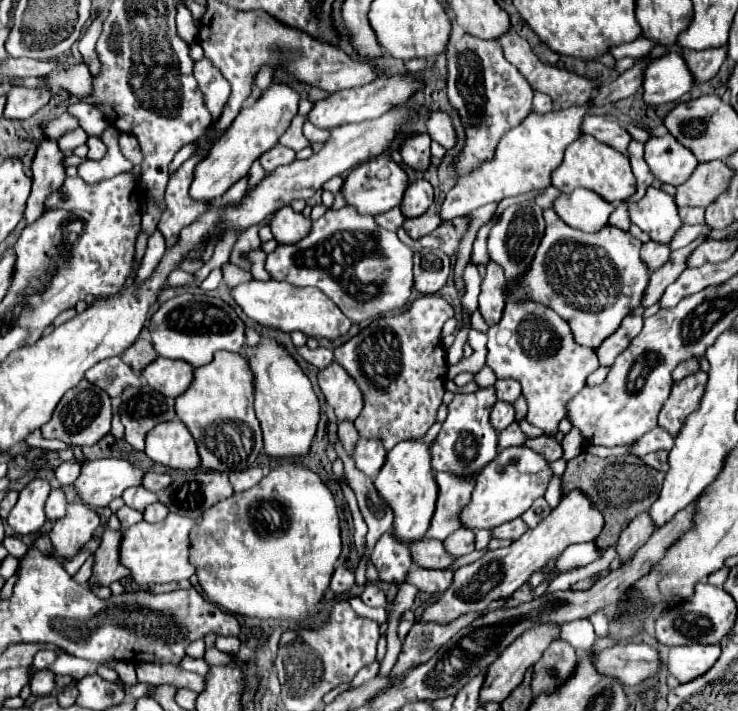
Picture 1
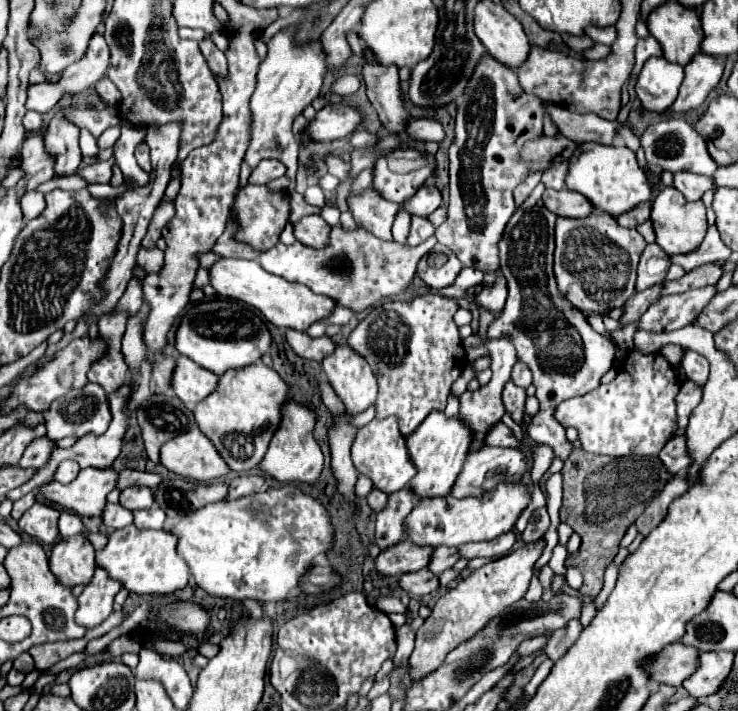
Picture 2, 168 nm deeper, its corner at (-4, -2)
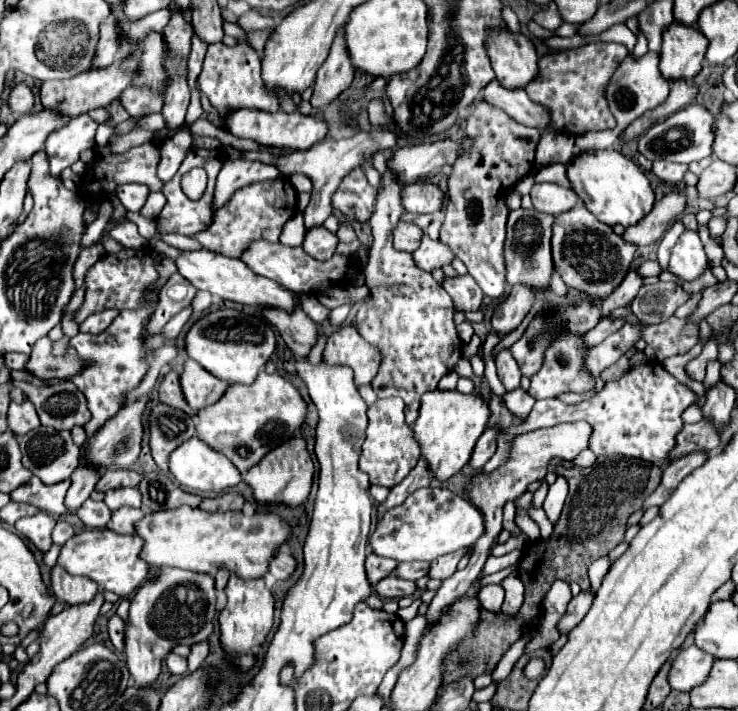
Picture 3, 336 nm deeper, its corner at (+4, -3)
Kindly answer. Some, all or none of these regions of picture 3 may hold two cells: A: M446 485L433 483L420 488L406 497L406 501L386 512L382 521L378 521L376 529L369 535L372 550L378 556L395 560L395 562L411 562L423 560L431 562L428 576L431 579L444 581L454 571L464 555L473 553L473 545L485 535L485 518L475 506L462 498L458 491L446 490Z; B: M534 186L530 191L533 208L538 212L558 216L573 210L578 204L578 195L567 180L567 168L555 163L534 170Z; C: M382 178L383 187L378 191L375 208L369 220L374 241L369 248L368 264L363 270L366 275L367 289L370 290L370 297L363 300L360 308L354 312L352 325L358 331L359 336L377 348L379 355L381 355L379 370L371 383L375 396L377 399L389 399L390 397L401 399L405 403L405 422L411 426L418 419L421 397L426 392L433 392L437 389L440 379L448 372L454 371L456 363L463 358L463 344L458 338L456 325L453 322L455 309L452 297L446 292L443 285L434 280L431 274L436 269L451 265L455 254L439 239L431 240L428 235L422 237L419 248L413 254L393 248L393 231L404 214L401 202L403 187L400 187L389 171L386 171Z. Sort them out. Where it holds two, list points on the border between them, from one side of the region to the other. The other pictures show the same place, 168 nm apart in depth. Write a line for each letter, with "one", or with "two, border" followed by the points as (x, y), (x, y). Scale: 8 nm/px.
A: two, border (472, 547), (462, 547), (445, 553), (431, 563)
B: two, border (536, 184), (539, 182), (556, 182), (559, 185), (570, 187)
C: two, border (412, 254), (413, 261), (422, 270), (431, 272)

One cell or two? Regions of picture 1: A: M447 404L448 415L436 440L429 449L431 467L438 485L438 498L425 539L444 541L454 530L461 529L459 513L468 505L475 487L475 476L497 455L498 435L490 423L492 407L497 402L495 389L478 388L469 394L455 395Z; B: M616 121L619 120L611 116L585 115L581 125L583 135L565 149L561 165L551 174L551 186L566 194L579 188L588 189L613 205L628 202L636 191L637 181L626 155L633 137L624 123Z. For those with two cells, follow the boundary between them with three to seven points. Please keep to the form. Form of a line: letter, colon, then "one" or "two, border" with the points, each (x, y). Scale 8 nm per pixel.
A: two, border (435, 472), (442, 471), (463, 477), (474, 477)
B: two, border (583, 134), (590, 134), (602, 143), (608, 144), (625, 155)

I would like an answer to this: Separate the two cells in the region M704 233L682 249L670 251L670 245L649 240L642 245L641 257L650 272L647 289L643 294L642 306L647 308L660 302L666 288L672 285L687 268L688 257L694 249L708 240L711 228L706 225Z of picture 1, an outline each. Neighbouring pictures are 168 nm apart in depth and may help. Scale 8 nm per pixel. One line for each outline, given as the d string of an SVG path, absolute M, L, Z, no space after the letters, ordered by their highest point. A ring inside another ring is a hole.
M706 225L704 233L694 239L689 245L682 249L671 251L670 258L661 268L650 272L649 282L647 282L647 289L643 294L642 306L647 308L655 303L660 302L662 294L666 292L666 288L672 285L681 273L687 268L688 257L693 253L694 249L708 240L711 228Z
M654 240L647 241L641 248L641 257L648 266L649 272L661 268L670 255L670 245L659 244Z

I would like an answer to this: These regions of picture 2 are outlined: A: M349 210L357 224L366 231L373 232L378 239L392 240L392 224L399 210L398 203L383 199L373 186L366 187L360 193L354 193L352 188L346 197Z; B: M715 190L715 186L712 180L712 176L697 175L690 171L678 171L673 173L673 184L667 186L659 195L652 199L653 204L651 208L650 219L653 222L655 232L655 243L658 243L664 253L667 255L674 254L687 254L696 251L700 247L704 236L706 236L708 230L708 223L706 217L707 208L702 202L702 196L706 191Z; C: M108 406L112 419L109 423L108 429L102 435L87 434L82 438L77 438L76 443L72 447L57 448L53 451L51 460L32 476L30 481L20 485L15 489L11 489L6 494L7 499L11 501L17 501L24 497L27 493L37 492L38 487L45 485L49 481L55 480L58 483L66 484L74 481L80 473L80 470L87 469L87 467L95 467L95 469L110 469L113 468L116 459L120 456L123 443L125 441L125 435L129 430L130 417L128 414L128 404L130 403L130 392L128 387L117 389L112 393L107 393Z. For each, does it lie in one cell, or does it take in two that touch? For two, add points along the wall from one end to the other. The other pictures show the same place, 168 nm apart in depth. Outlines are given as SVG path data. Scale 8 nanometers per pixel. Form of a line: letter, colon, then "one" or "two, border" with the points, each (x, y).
A: one
B: two, border (672, 186), (689, 201), (696, 201), (700, 198)
C: two, border (80, 469), (72, 458), (63, 459), (53, 472), (54, 479)

